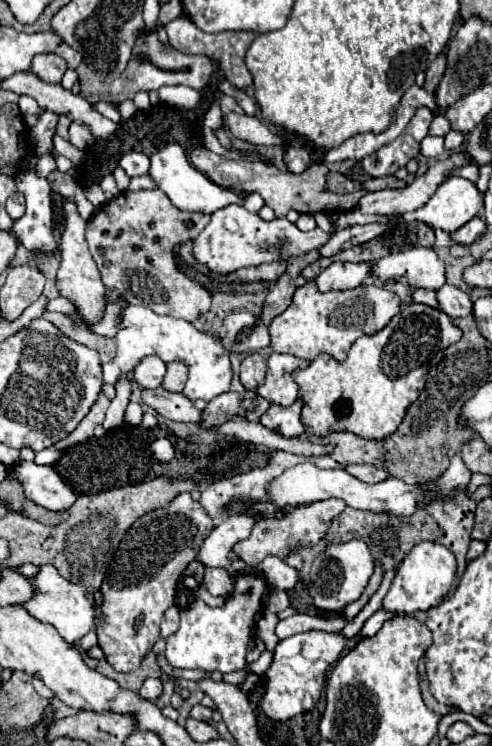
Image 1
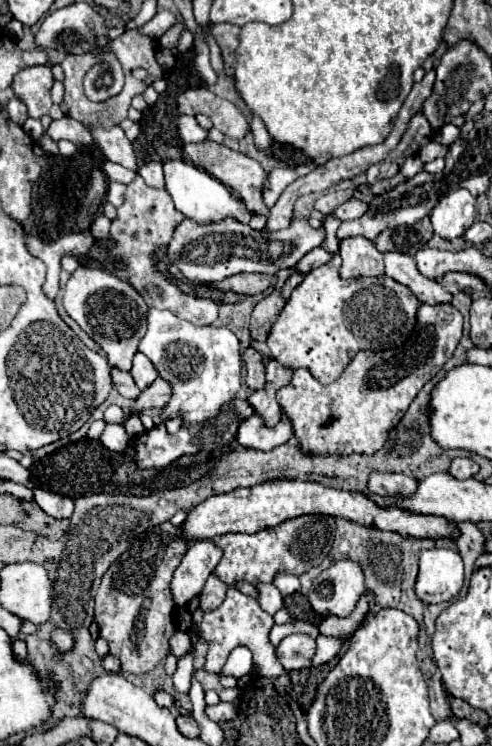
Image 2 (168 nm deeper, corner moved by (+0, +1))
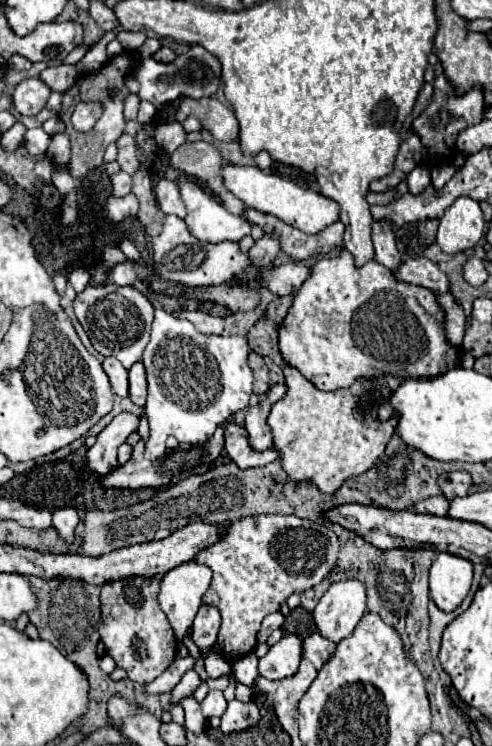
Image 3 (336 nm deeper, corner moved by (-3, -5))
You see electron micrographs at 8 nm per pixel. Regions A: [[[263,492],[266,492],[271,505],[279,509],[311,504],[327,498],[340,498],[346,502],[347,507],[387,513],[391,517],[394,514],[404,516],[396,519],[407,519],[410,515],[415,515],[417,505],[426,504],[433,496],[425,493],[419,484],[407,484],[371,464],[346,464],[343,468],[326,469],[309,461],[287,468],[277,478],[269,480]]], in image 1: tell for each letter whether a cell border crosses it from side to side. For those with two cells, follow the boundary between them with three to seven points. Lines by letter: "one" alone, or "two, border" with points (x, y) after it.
A: two, border (342, 468), (361, 481), (370, 483), (381, 481), (390, 476)

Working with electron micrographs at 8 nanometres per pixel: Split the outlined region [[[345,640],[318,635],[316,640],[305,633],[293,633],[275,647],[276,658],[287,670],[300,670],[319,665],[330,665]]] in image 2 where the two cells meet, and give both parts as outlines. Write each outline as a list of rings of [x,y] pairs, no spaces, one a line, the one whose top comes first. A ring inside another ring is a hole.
[[[305,633],[287,635],[275,647],[278,662],[287,670],[311,668],[310,660],[312,660],[315,651],[315,640]]]
[[[318,635],[316,637],[316,651],[312,660],[310,660],[311,667],[318,667],[319,665],[330,665],[330,659],[334,661],[340,648],[344,645],[345,640],[335,640],[333,637],[325,637]]]

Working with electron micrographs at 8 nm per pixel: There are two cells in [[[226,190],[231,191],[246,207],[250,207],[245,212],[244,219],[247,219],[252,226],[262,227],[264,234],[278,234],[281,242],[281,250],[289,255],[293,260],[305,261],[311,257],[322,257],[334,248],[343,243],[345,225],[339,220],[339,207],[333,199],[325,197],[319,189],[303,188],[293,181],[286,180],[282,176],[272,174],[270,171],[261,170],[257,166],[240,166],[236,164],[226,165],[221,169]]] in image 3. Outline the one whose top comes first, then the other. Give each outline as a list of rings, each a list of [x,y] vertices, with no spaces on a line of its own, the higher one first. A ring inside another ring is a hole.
[[[226,165],[221,169],[226,190],[231,191],[246,207],[273,215],[289,226],[296,227],[303,233],[315,234],[325,230],[331,223],[339,220],[339,207],[333,199],[325,197],[319,189],[303,188],[282,176],[261,170],[257,166]]]
[[[253,208],[245,212],[244,219],[252,226],[262,227],[264,234],[278,234],[281,250],[296,261],[305,261],[313,256],[322,257],[343,243],[345,225],[341,220],[331,223],[319,233],[308,234],[287,225],[273,215],[261,213]]]

